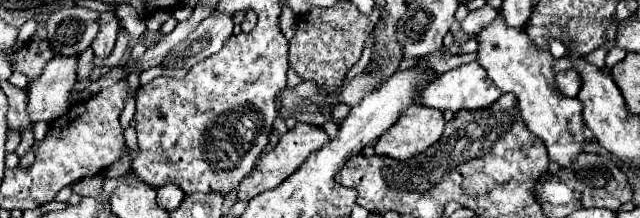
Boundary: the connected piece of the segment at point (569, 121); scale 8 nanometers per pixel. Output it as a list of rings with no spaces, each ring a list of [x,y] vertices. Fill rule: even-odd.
[[[498,16],[492,24],[488,24],[478,36],[478,42],[480,42],[480,48],[478,48],[478,62],[480,66],[488,72],[490,80],[502,90],[502,92],[512,92],[516,94],[518,98],[518,108],[522,112],[522,118],[526,122],[526,126],[530,128],[530,132],[534,132],[548,148],[548,156],[560,164],[560,168],[570,168],[578,154],[584,152],[584,144],[586,144],[586,138],[584,138],[584,118],[582,118],[582,102],[578,98],[566,98],[564,94],[558,92],[556,88],[556,72],[560,70],[568,70],[573,67],[570,56],[564,56],[560,60],[552,58],[552,54],[546,50],[546,48],[536,48],[530,40],[528,40],[528,34],[522,30],[522,28],[510,28],[504,24],[502,16]]]

